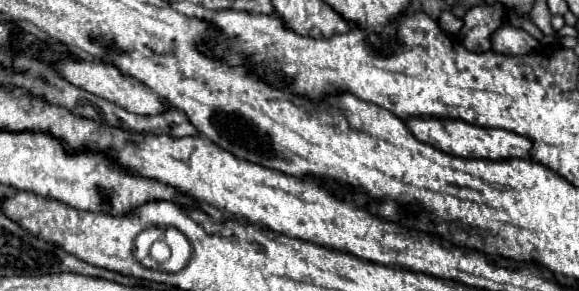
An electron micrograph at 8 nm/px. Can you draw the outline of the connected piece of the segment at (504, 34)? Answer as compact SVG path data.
M504 25L492 35L492 49L502 55L526 55L538 49L538 41L530 37L524 29Z

